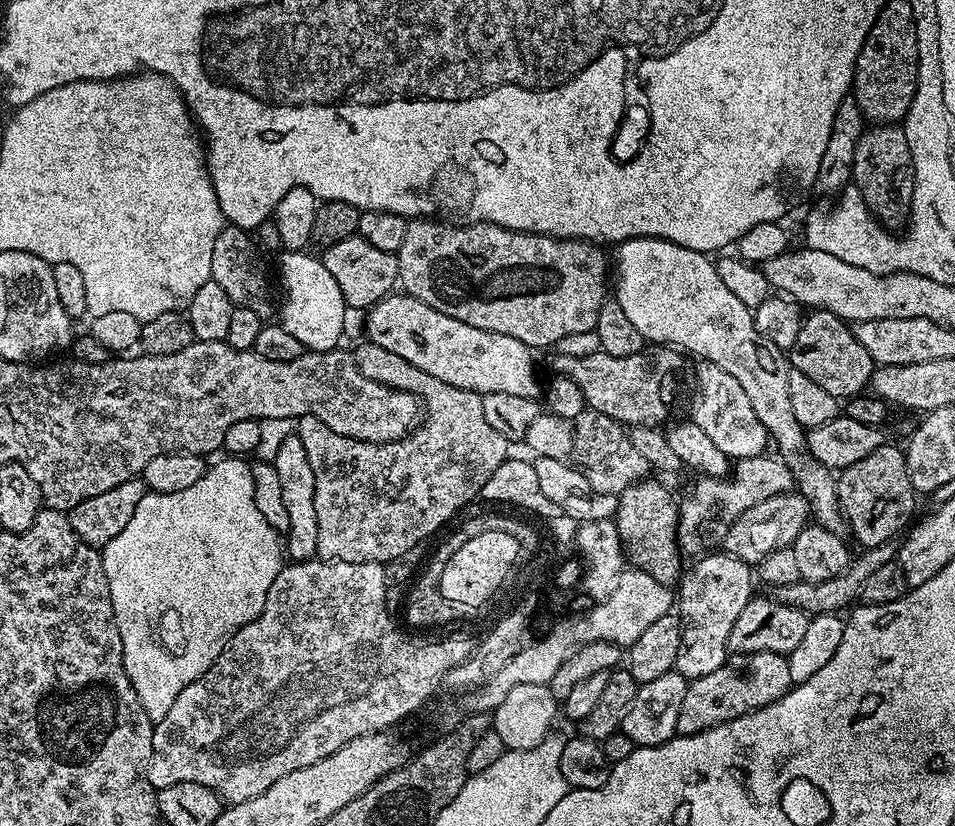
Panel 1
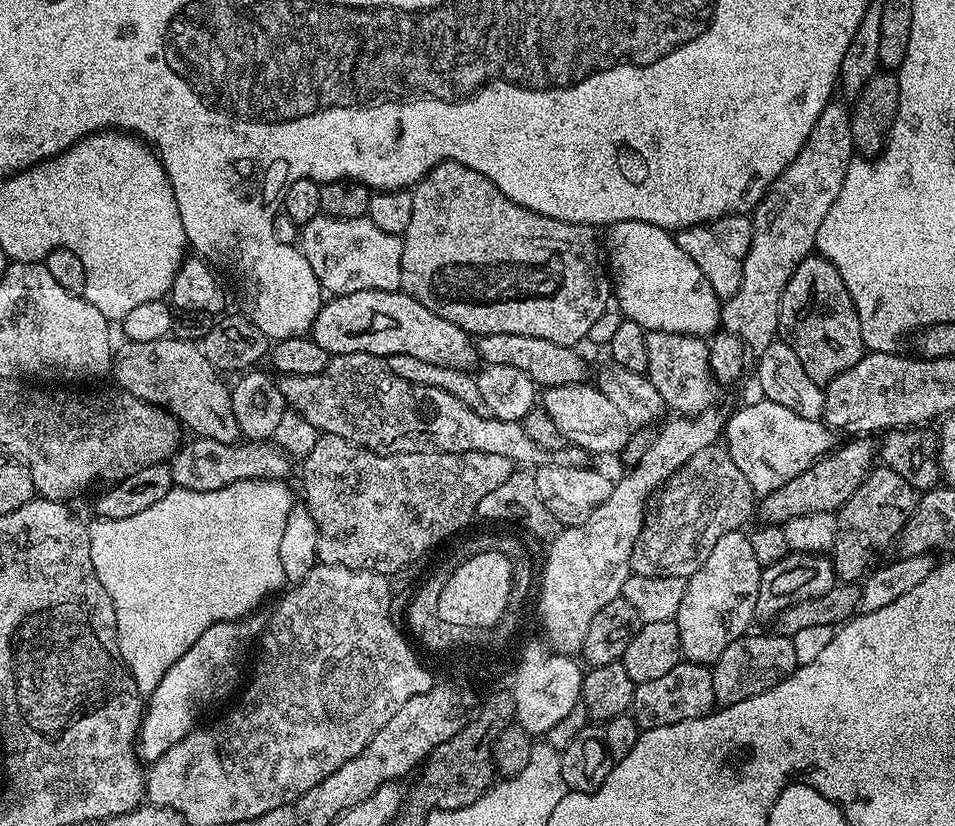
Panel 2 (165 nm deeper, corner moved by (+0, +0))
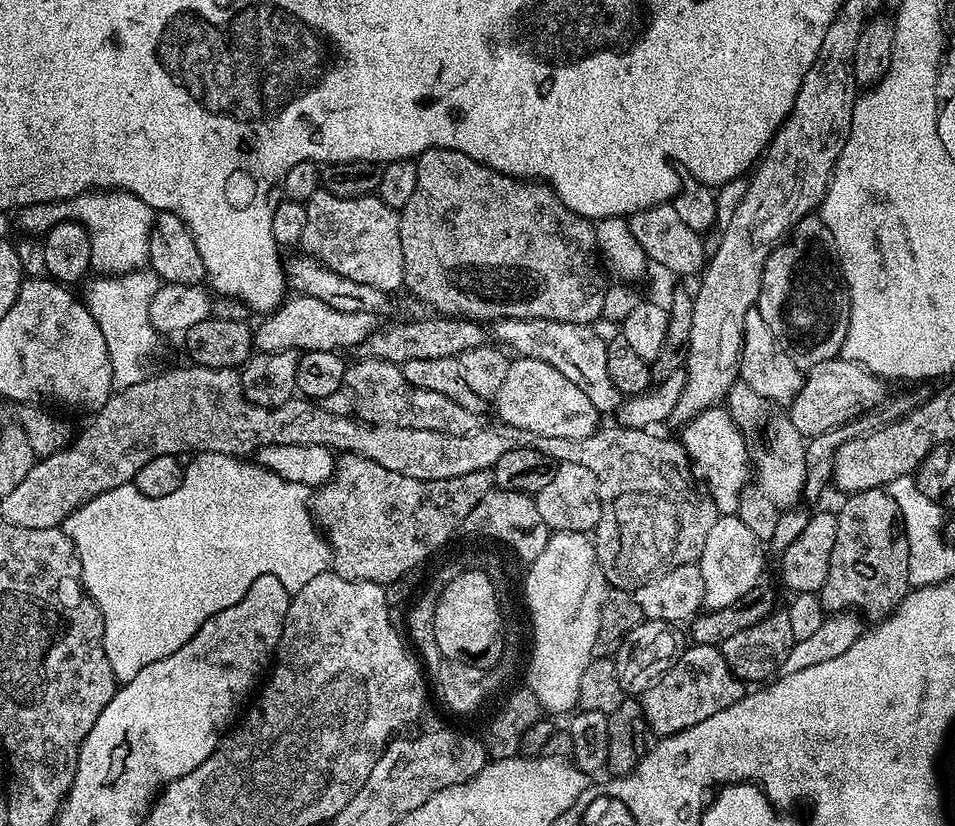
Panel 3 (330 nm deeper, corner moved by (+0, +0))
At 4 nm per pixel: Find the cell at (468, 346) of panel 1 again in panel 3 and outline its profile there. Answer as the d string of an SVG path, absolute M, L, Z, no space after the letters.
M293 295L275 311L267 313L260 325L254 328L254 348L256 352L309 352L310 350L326 350L335 352L363 345L368 333L373 331L373 313L343 312L334 310L334 306L326 306L326 302L318 302L318 298Z

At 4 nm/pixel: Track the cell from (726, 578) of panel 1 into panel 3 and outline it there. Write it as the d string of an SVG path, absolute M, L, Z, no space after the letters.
M736 515L717 518L714 526L710 526L710 534L706 534L706 546L702 546L698 561L704 583L703 607L708 610L730 607L750 594L761 583L764 548L760 539Z

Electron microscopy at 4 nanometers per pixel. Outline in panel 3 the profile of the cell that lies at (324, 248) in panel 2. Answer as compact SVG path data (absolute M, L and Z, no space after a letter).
M317 190L304 204L306 227L299 247L318 262L322 262L334 274L350 278L350 282L362 282L374 286L374 290L392 294L404 282L402 258L402 234L400 214L386 206L379 195L362 198L338 198L334 194Z

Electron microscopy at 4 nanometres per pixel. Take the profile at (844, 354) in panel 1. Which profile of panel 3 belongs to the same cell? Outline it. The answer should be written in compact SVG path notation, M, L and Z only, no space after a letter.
M819 215L803 216L790 233L791 238L776 245L764 267L762 286L756 299L756 309L768 323L774 338L792 355L801 370L814 367L818 362L835 360L844 351L846 330L850 318L850 298L844 273L837 263L836 247L826 222Z

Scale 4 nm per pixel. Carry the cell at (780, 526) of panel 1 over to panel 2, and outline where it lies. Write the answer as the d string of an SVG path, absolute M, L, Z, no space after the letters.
M852 438L849 444L833 447L827 456L815 460L811 466L798 478L786 482L778 490L774 490L769 496L763 497L758 504L758 516L766 524L778 524L783 526L790 518L809 516L815 512L835 513L846 503L862 486L862 482L868 477L868 473L874 467L874 444L868 438Z

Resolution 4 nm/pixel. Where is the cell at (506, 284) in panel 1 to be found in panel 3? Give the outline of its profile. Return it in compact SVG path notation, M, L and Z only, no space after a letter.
M449 148L426 150L421 156L415 157L415 162L418 170L418 183L415 186L414 195L410 197L410 202L406 202L404 208L399 209L402 258L404 259L403 287L405 289L409 288L418 299L437 308L437 313L479 322L526 318L527 320L553 320L554 322L591 325L596 322L592 320L601 319L606 276L602 271L601 261L598 259L596 229L593 221L587 216L579 216L574 210L565 206L562 198L558 198L558 194L549 184L535 180L522 180L519 176L507 176L501 172L495 172L490 166Z

